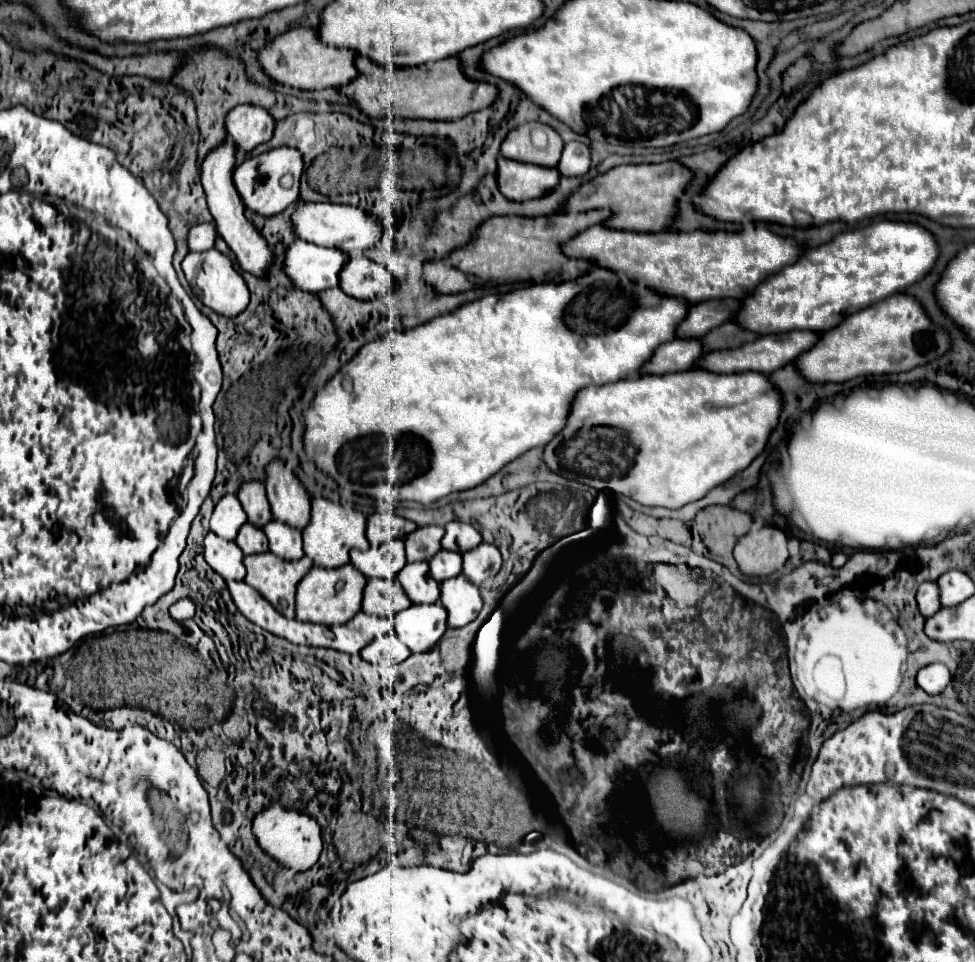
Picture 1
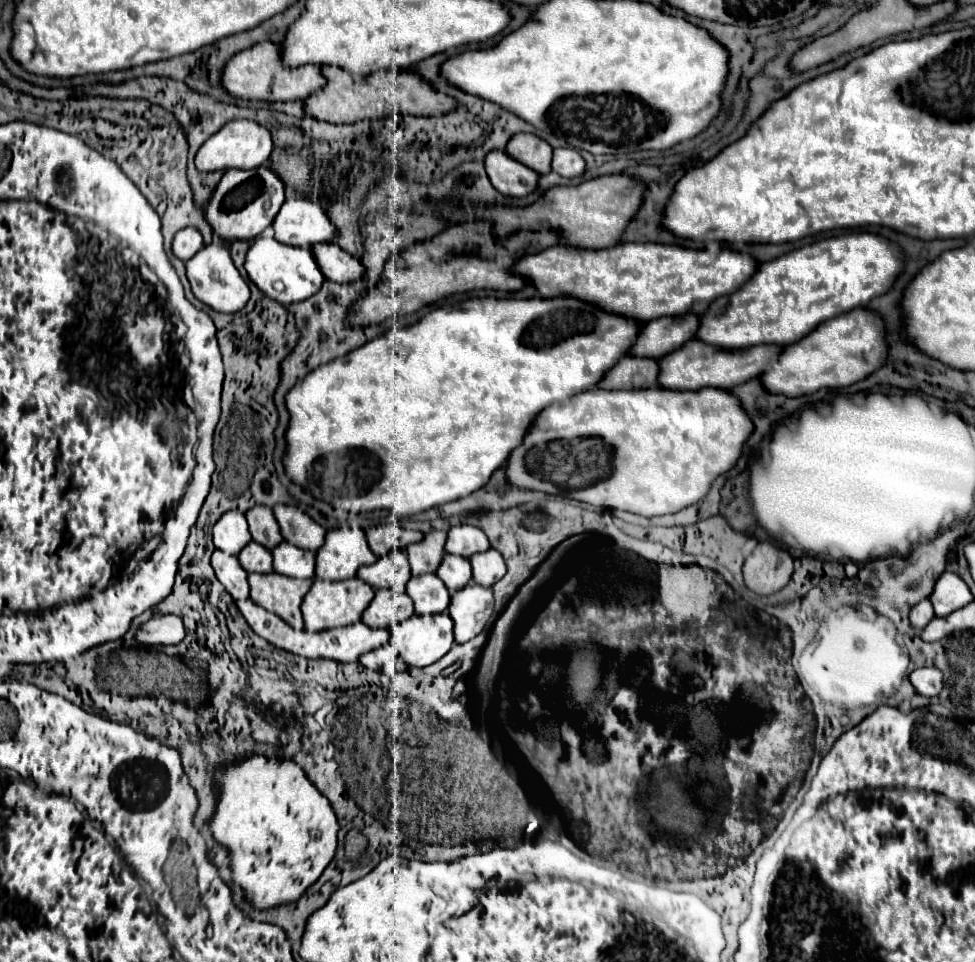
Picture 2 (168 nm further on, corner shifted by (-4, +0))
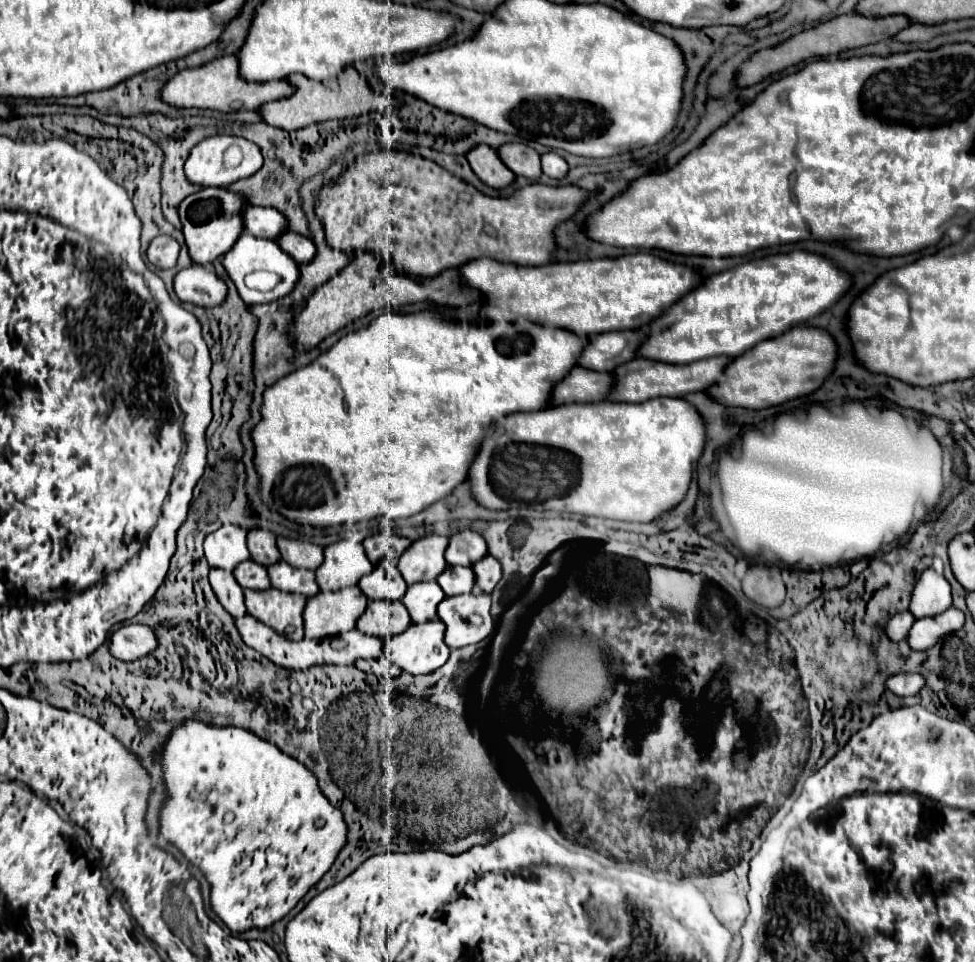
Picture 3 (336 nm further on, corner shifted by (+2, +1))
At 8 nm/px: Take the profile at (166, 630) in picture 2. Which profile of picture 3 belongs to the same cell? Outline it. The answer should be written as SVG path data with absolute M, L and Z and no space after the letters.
M123 625L111 637L111 655L121 661L135 661L157 649L157 635L149 625Z

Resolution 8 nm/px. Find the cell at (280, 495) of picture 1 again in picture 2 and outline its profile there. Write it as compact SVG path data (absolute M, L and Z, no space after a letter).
M279 504L279 508L275 508L273 512L281 526L283 540L287 540L289 544L293 544L297 548L309 550L309 552L317 552L323 546L327 530L323 526L319 526L315 520L311 520L297 506Z

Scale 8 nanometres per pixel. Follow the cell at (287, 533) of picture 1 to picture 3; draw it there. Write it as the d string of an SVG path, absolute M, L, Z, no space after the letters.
M283 559L279 563L275 563L275 567L267 567L267 571L269 571L269 577L271 577L271 585L275 589L301 593L305 597L319 593L319 587L317 587L317 581L315 581L315 571L291 567Z

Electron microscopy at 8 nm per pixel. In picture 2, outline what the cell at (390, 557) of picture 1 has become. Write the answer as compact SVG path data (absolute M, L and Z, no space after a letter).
M391 552L389 556L379 558L371 566L361 566L357 576L373 588L389 588L397 594L405 594L411 570L403 552Z

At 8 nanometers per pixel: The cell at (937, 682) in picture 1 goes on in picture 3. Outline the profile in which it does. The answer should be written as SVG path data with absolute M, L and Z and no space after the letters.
M897 673L887 681L887 687L899 697L917 695L925 687L925 677L919 673Z

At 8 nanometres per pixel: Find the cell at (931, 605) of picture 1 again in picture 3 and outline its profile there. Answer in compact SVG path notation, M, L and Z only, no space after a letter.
M903 611L903 613L897 613L889 619L889 623L885 625L885 631L887 635L893 639L893 641L901 641L907 637L907 631L911 627L911 623L915 621L915 617L911 617L909 611Z

